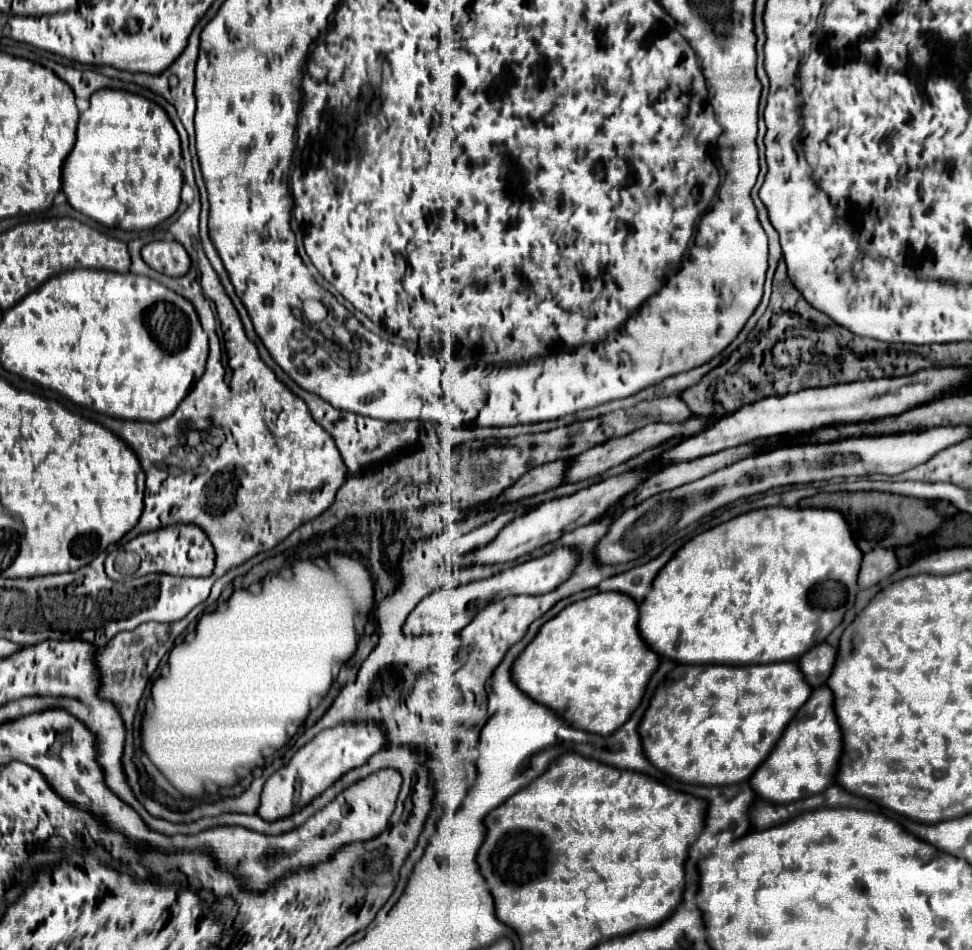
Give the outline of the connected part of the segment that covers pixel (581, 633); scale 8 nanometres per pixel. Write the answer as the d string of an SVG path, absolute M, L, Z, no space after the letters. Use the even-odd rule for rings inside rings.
M596 593L588 599L576 601L540 627L530 645L516 657L518 661L512 665L512 679L524 695L546 705L558 717L568 721L570 727L602 737L612 735L640 705L646 683L660 663L660 657L644 645L636 621L638 605L620 593Z

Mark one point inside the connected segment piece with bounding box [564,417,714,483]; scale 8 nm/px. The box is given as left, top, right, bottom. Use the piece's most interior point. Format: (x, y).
(595, 461)

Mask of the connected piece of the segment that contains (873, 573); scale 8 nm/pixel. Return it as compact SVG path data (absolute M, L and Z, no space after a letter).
M876 547L862 557L860 573L858 573L858 587L868 589L868 587L880 583L882 579L888 579L898 567L900 565L898 565L898 559L892 549Z

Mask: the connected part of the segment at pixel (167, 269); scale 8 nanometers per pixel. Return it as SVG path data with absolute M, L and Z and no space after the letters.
M152 241L142 247L142 259L154 271L168 277L182 277L190 269L190 257L178 241Z

